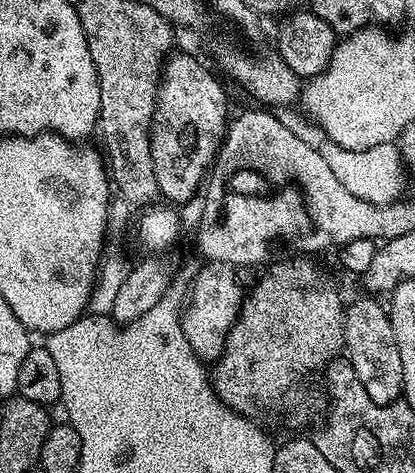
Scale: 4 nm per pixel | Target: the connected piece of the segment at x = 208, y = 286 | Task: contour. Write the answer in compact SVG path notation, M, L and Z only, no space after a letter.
M220 262L203 264L189 288L189 296L181 312L183 333L191 345L192 353L206 363L219 360L244 298L233 273L229 266Z

